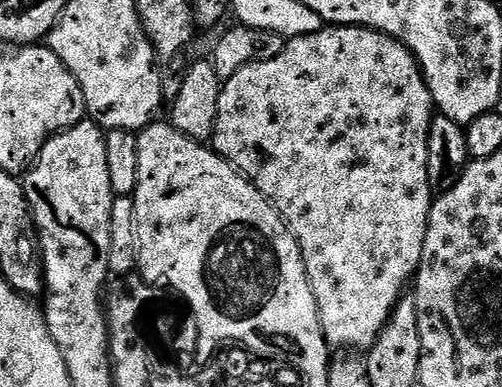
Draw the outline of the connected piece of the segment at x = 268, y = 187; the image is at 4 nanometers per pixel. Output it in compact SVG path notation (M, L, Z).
M325 25L317 33L287 39L281 53L277 53L273 61L245 65L245 69L233 73L233 77L226 79L220 86L213 150L226 163L230 163L240 175L244 175L269 200L299 243L309 277L309 285L317 301L324 339L331 349L348 347L351 350L348 352L363 353L372 347L379 334L382 333L384 325L391 320L396 305L403 298L409 284L419 271L433 202L433 192L429 181L427 138L435 110L436 106L431 99L429 85L425 81L423 70L419 68L413 52L404 43L399 43L393 37L382 35L381 32L368 27Z

